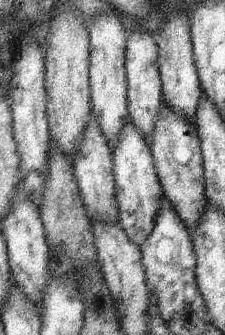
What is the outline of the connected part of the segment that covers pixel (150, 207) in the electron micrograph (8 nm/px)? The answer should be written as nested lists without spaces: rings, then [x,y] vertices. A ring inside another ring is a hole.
[[[129,120],[119,142],[114,148],[114,175],[117,183],[117,201],[119,203],[119,222],[123,225],[127,236],[137,246],[141,245],[153,229],[155,215],[159,209],[159,199],[163,196],[159,177],[156,175],[155,161],[151,147],[133,121]]]

